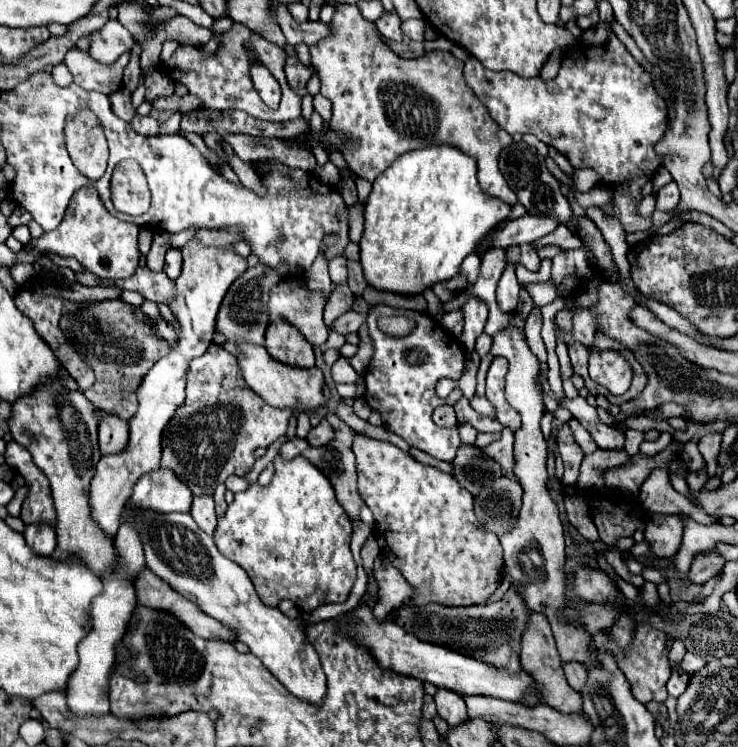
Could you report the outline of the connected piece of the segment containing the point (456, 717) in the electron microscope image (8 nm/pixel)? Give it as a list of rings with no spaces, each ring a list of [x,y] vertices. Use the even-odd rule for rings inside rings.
[[[437,689],[433,699],[435,699],[435,705],[437,705],[437,713],[449,725],[459,725],[459,721],[467,719],[467,709],[463,705],[463,695],[459,695],[451,689]]]

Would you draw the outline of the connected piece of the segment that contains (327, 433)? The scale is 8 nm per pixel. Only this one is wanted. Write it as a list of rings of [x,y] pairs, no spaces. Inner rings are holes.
[[[321,419],[321,423],[309,431],[307,441],[309,441],[313,447],[319,447],[319,445],[329,443],[333,437],[335,437],[335,431],[331,429],[331,425],[329,425],[325,419]]]

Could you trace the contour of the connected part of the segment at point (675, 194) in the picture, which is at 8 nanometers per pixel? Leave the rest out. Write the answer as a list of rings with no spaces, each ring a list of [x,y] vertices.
[[[671,181],[669,185],[661,187],[659,193],[657,193],[657,211],[671,213],[677,205],[679,205],[679,189],[677,189],[677,185]]]

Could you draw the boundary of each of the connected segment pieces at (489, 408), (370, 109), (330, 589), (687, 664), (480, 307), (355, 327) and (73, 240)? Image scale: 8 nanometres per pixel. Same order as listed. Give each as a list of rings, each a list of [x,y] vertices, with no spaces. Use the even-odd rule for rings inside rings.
[[[474,396],[470,401],[472,408],[483,416],[496,418],[494,407],[489,403],[486,397]]]
[[[341,5],[341,7],[337,7],[337,13],[335,13],[335,17],[333,17],[331,23],[335,25],[335,29],[339,29],[339,33],[335,33],[335,37],[327,37],[327,41],[321,41],[319,45],[309,47],[309,53],[311,53],[311,63],[313,63],[313,67],[317,69],[319,79],[321,79],[321,95],[325,95],[325,97],[333,103],[333,115],[331,115],[331,123],[329,123],[329,125],[331,125],[331,129],[335,129],[335,131],[345,131],[345,133],[347,133],[347,139],[345,139],[345,145],[343,145],[341,153],[343,153],[343,157],[345,157],[345,161],[347,161],[347,167],[349,167],[355,175],[359,175],[359,177],[363,177],[363,179],[367,179],[367,181],[373,183],[375,177],[377,177],[383,169],[387,169],[387,165],[391,165],[391,161],[395,161],[395,157],[399,157],[399,155],[403,155],[403,153],[407,153],[407,151],[411,151],[411,149],[423,149],[423,147],[427,147],[427,145],[437,145],[437,143],[451,143],[451,145],[463,149],[467,155],[471,155],[471,157],[477,159],[477,165],[479,165],[479,183],[483,185],[483,191],[485,191],[485,193],[489,193],[491,197],[499,197],[501,201],[505,201],[505,203],[509,203],[509,205],[515,205],[515,203],[517,203],[515,193],[509,189],[507,181],[503,179],[503,175],[499,173],[499,167],[497,167],[497,157],[499,157],[499,153],[501,153],[507,145],[511,145],[513,139],[511,139],[511,135],[509,135],[507,131],[503,131],[503,129],[499,129],[499,125],[495,125],[495,121],[491,119],[491,115],[487,113],[487,109],[483,107],[483,103],[479,101],[479,97],[475,95],[475,91],[463,81],[463,61],[461,61],[461,59],[453,57],[453,55],[447,53],[447,51],[429,51],[429,53],[425,53],[425,55],[419,57],[419,59],[401,59],[401,57],[397,57],[395,53],[391,53],[391,49],[387,49],[387,45],[383,45],[383,41],[375,41],[377,29],[375,29],[375,25],[373,25],[371,21],[363,19],[363,15],[359,13],[357,5]]]
[[[277,453],[273,465],[275,475],[269,485],[263,487],[253,483],[247,487],[247,491],[235,493],[233,503],[229,505],[225,517],[219,519],[217,531],[213,533],[219,551],[247,571],[247,575],[253,579],[259,599],[269,607],[277,607],[279,601],[289,599],[301,611],[309,613],[325,603],[347,601],[357,579],[357,565],[349,549],[353,527],[349,517],[343,513],[343,507],[335,501],[331,483],[305,457],[283,459]]]
[[[687,651],[680,663],[680,666],[685,673],[693,674],[705,667],[706,664],[707,661],[705,661],[703,657],[699,657],[699,655],[697,655],[697,653],[693,653],[693,651]]]
[[[469,295],[465,307],[461,309],[463,315],[465,315],[465,329],[459,337],[459,341],[465,345],[465,349],[471,353],[475,349],[475,341],[477,337],[483,333],[483,327],[485,327],[485,321],[487,321],[487,305],[485,301],[481,301],[479,297],[475,295]]]
[[[347,311],[341,317],[337,317],[337,321],[333,323],[333,329],[339,331],[341,335],[359,331],[359,327],[367,321],[367,313],[355,313],[355,311]]]
[[[83,187],[75,191],[61,225],[53,231],[31,239],[31,247],[39,253],[53,253],[59,257],[75,257],[87,271],[101,279],[127,279],[137,269],[139,247],[137,247],[139,227],[133,223],[119,221],[103,207],[95,187]]]

